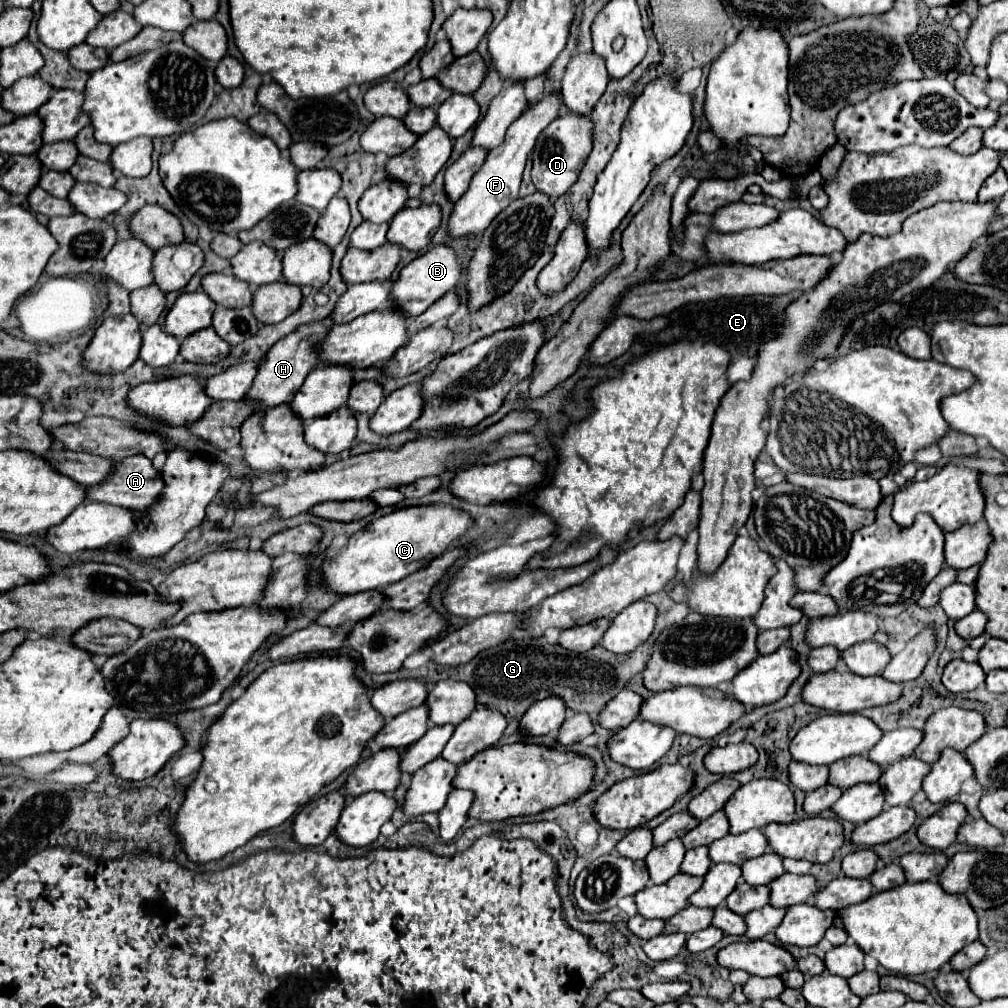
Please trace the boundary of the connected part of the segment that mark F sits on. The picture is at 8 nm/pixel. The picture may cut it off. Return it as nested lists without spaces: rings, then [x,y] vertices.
[[[550,91],[540,101],[532,103],[520,115],[520,119],[516,119],[512,123],[512,127],[508,127],[504,143],[500,147],[494,147],[488,153],[488,159],[484,161],[480,171],[474,175],[468,191],[454,205],[454,211],[450,215],[450,223],[448,223],[450,225],[450,233],[454,237],[460,237],[460,235],[480,235],[492,223],[492,219],[504,207],[508,207],[510,201],[514,201],[518,197],[518,189],[520,189],[520,181],[522,181],[522,171],[524,171],[528,153],[532,151],[536,137],[558,117],[562,107],[564,107],[564,103],[560,103],[560,91]]]

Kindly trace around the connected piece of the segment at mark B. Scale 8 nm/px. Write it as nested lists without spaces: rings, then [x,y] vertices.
[[[434,245],[424,255],[410,261],[402,271],[398,281],[392,285],[392,299],[396,301],[398,309],[404,311],[408,317],[424,313],[436,299],[448,293],[452,287],[458,285],[462,275],[462,265],[458,265],[458,253],[450,245]]]

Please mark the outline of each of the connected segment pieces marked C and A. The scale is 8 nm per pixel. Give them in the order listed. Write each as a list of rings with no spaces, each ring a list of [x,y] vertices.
[[[418,505],[396,509],[384,517],[372,519],[364,529],[354,533],[340,551],[324,551],[326,585],[344,595],[384,589],[388,583],[396,583],[404,579],[404,575],[412,575],[412,571],[424,567],[424,563],[440,557],[448,545],[458,541],[470,527],[474,527],[474,519],[466,511],[454,507]]]
[[[134,455],[118,461],[112,475],[104,483],[88,487],[88,499],[128,507],[132,511],[146,511],[148,507],[152,507],[152,503],[156,503],[156,497],[162,495],[162,489],[164,489],[164,479],[154,469],[152,461],[146,459],[144,455]]]

